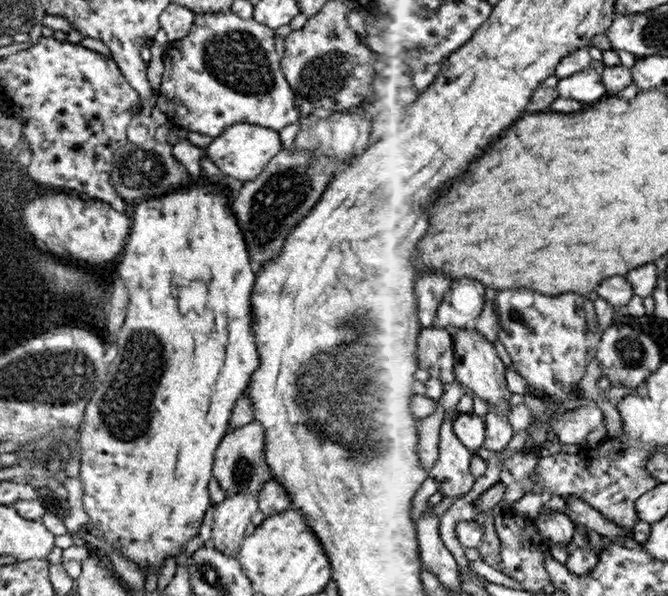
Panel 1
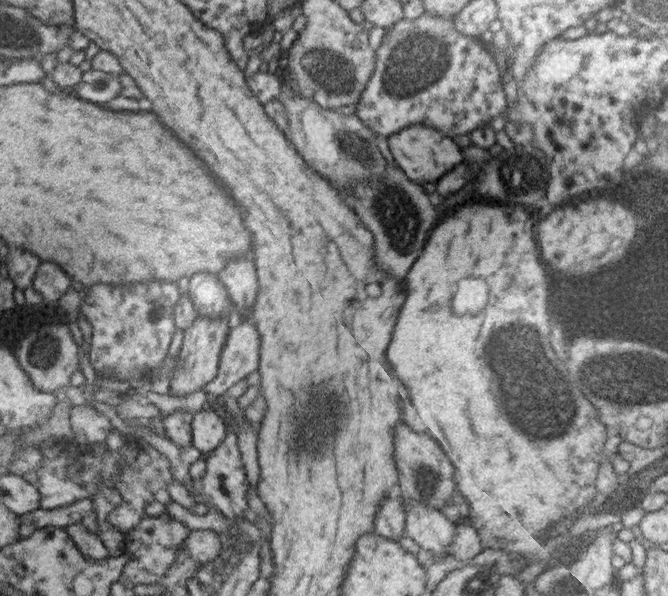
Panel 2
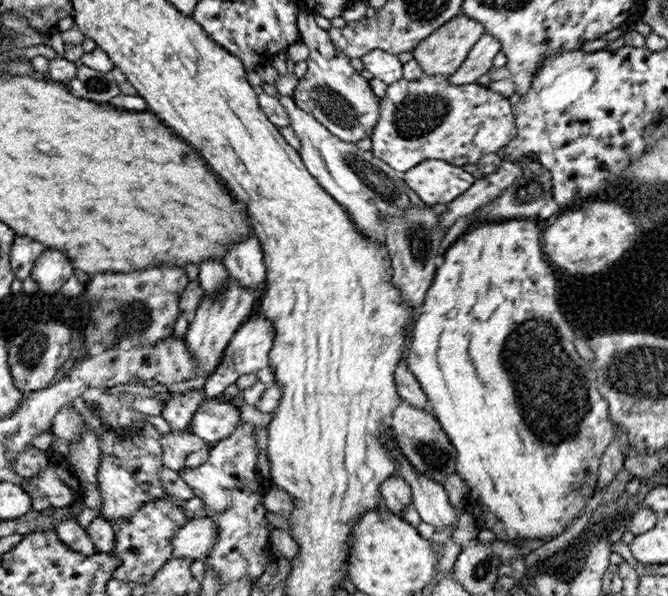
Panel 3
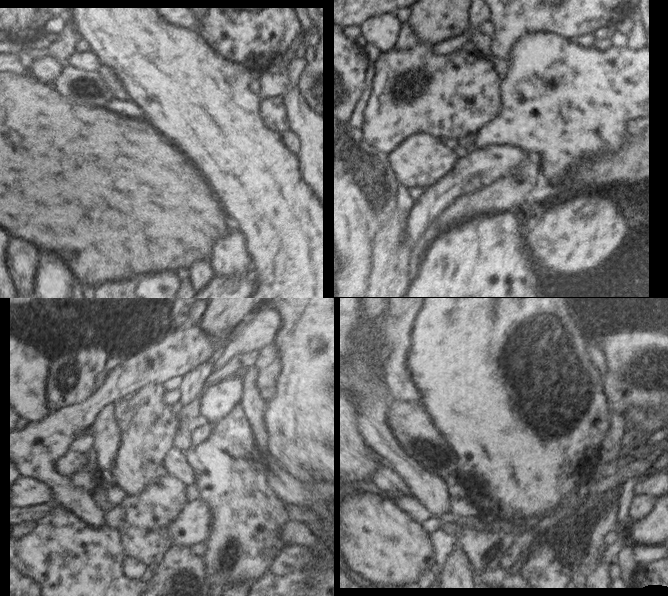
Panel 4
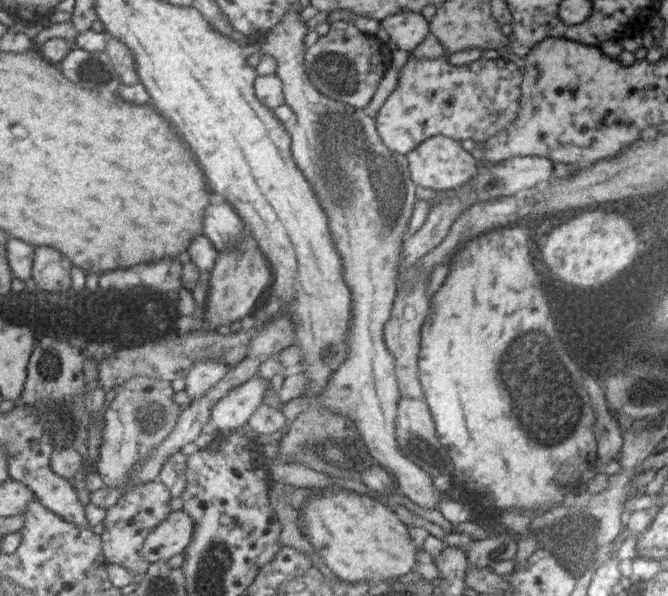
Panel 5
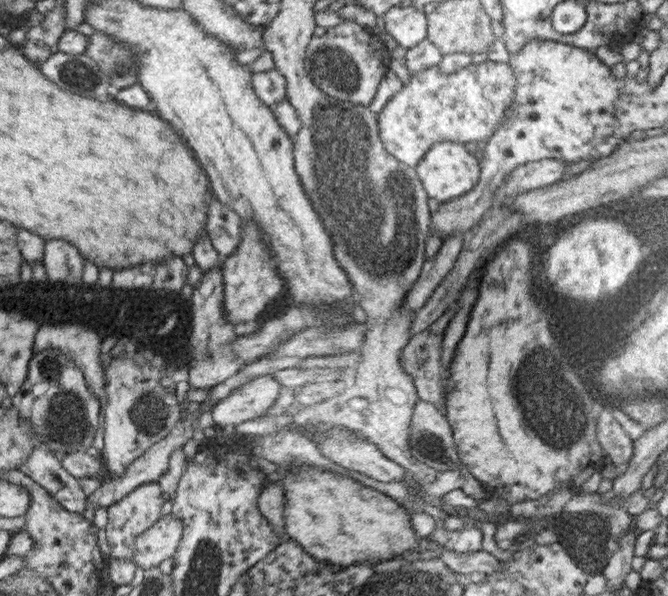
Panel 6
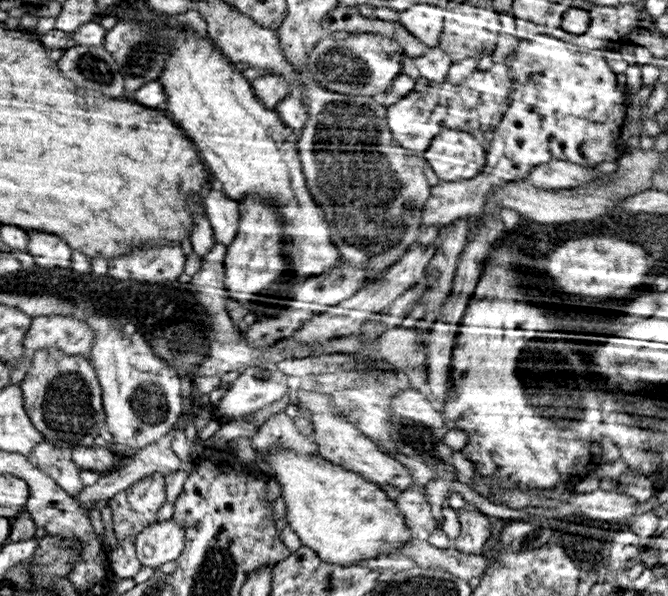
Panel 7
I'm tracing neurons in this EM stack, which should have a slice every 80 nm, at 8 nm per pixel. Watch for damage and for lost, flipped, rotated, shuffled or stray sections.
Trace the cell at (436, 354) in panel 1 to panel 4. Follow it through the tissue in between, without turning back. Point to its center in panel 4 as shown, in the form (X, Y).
(260, 332)

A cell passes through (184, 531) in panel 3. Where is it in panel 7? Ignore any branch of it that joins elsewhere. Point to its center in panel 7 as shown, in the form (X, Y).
(164, 542)

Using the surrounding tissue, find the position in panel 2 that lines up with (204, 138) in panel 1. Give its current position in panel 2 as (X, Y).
(456, 139)

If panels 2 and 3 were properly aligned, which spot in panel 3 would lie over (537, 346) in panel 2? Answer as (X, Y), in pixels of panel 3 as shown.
(552, 343)

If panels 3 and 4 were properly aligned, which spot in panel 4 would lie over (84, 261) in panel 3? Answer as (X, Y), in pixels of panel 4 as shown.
(83, 274)

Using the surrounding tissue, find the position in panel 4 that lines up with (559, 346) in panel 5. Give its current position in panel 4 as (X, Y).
(571, 328)

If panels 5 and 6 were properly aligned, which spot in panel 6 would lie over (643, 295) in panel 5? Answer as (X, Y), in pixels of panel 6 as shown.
(645, 303)

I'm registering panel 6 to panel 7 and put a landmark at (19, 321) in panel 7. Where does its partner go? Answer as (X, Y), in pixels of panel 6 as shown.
(24, 330)

